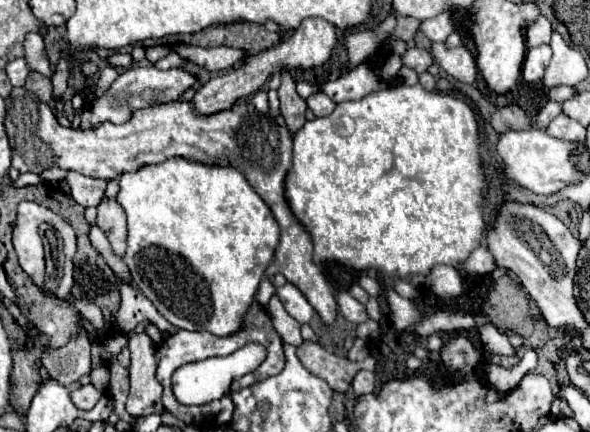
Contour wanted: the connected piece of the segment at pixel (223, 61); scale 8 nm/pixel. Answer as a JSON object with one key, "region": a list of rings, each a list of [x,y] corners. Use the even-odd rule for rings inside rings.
{"region":[[[176,44],[172,46],[174,52],[178,52],[182,58],[192,60],[200,68],[220,72],[220,70],[230,70],[232,66],[238,66],[246,52],[238,48],[228,48],[228,46],[216,46],[216,48],[200,48],[200,46],[190,46],[190,44]]]}

